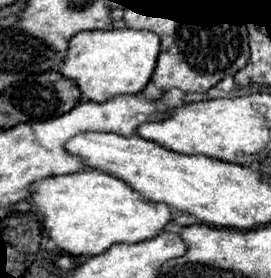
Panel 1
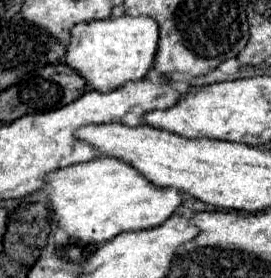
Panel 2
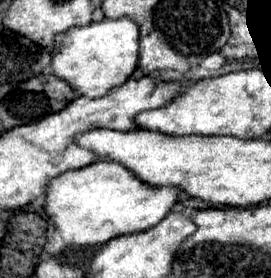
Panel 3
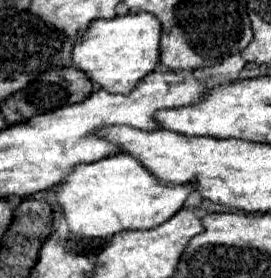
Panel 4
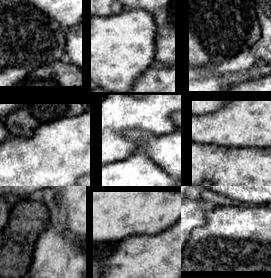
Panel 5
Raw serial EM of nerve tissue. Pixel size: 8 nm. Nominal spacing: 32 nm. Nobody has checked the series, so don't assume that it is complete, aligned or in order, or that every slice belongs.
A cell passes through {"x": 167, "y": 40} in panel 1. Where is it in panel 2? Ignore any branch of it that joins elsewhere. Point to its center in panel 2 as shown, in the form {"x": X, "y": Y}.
{"x": 202, "y": 21}

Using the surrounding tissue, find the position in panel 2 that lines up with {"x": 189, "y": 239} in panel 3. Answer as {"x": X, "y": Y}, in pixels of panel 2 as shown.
{"x": 193, "y": 241}

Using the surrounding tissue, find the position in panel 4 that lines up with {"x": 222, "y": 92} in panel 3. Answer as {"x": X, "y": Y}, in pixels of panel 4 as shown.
{"x": 238, "y": 97}

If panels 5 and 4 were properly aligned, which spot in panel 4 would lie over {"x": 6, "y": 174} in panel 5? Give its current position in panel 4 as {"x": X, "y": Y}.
{"x": 7, "y": 163}

